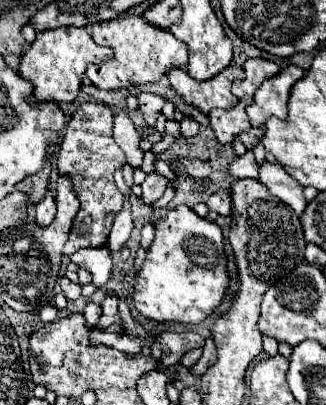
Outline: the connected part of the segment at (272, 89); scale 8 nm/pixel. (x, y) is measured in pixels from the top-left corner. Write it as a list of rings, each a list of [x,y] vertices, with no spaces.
[[[287,66],[281,70],[279,76],[265,80],[255,96],[251,108],[247,108],[247,116],[253,126],[263,126],[267,118],[275,116],[281,120],[287,120],[287,102],[289,92],[297,80],[301,80],[305,72],[297,66]]]

